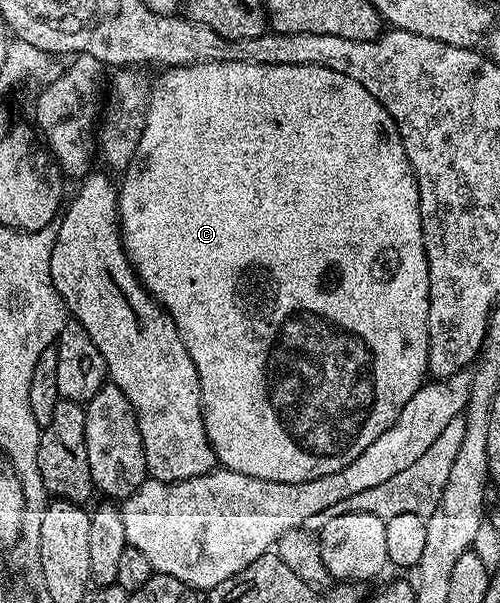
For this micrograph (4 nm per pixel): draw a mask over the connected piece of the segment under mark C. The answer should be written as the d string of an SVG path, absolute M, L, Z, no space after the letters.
M202 61L202 62L201 62L201 63L197 63L197 64L196 64L196 65L173 65L173 66L170 66L170 67L167 67L167 68L164 68L164 69L163 69L163 70L162 70L162 72L160 72L160 73L163 73L163 74L161 74L161 75L160 75L160 77L159 77L159 78L157 78L157 79L156 79L156 81L153 81L153 84L152 84L152 85L151 85L151 86L150 86L150 89L149 89L149 100L148 100L148 102L147 102L147 122L146 122L146 123L145 123L145 127L144 127L144 128L143 128L143 134L142 134L142 135L141 135L141 139L140 139L140 140L139 140L139 142L138 142L138 143L137 143L137 151L136 151L136 152L135 152L135 154L134 154L134 155L133 155L133 159L132 159L132 160L131 160L131 162L129 162L129 164L127 164L127 167L126 167L126 169L124 169L124 170L122 170L122 173L121 173L121 177L123 177L123 182L122 182L122 181L121 181L121 180L120 180L120 181L119 181L119 182L118 182L118 185L117 185L117 192L118 192L118 195L119 195L119 231L120 231L120 233L122 233L122 234L123 234L123 250L124 250L124 251L125 251L125 252L127 252L127 257L128 257L128 259L130 259L130 260L131 260L131 266L133 266L133 268L135 268L135 274L137 274L137 275L138 275L138 277L139 277L139 281L140 281L140 283L142 283L142 285L143 285L143 287L144 287L144 289L146 289L146 290L147 290L147 292L148 292L148 293L150 293L150 294L151 294L151 296L152 296L152 297L154 297L154 299L155 299L155 302L157 302L157 304L158 304L158 305L159 305L159 306L160 306L160 307L161 307L161 308L163 308L163 309L164 309L164 310L165 310L165 311L166 311L166 312L167 312L167 313L168 313L168 314L169 314L169 315L170 315L170 317L171 317L171 318L172 318L172 319L173 319L173 323L174 323L174 324L175 324L175 326L176 326L176 327L177 327L177 331L178 331L178 332L179 332L179 334L180 334L180 335L181 335L181 339L182 339L182 340L183 340L183 342L184 342L184 343L185 343L185 351L189 351L189 359L193 359L193 367L197 367L197 375L198 375L198 376L199 376L199 382L200 382L200 383L201 383L201 403L202 403L202 404L203 404L203 422L204 422L204 423L205 423L205 431L206 431L206 432L207 432L207 438L208 438L208 439L209 439L209 443L210 443L210 444L211 444L211 449L212 449L212 451L214 451L214 453L215 453L215 459L216 459L216 462L218 462L218 464L219 464L219 465L220 465L220 466L222 466L222 468L224 468L224 469L232 469L232 470L233 470L233 471L237 471L237 472L238 472L238 473L240 473L240 474L241 474L241 475L249 475L249 476L250 476L250 477L256 477L256 478L257 478L257 479L265 479L265 480L266 480L266 481L272 481L272 482L273 482L273 483L305 483L305 482L306 482L306 481L316 481L316 480L317 480L317 479L321 479L321 475L333 475L333 471L341 471L341 467L345 467L345 466L346 466L346 465L348 465L348 464L349 464L349 463L353 463L353 459L357 459L357 455L361 455L361 454L362 454L362 453L363 453L363 452L364 452L364 451L365 451L365 447L369 447L369 443L373 443L373 439L377 439L377 438L378 438L378 437L379 437L379 436L380 436L380 435L382 435L382 433L383 433L383 432L385 432L385 431L386 431L386 429L388 429L388 427L390 427L390 426L391 426L391 424L392 424L392 423L393 423L393 422L395 422L395 420L396 420L396 419L397 419L397 415L398 415L398 414L399 414L399 412L400 412L400 411L401 411L401 407L405 407L405 403L409 403L409 399L413 399L413 395L414 395L414 394L415 394L415 393L416 393L416 392L417 392L417 391L418 391L418 389L419 389L419 388L421 388L421 386L423 386L423 384L425 384L425 378L426 378L426 377L427 377L427 376L428 376L428 371L427 371L427 360L428 360L428 359L429 359L429 263L428 263L428 262L427 262L427 256L426 256L426 255L425 255L425 247L424 247L424 246L423 246L423 236L422 236L422 235L421 235L421 207L420 207L420 206L419 206L419 188L418 188L418 187L417 187L417 179L416 179L416 178L415 178L415 172L413 172L413 171L412 171L412 169L411 169L411 164L410 164L410 163L409 163L409 159L408 159L408 158L407 158L407 156L406 156L406 155L405 155L405 147L404 147L404 146L403 146L403 144L402 144L402 143L401 143L401 135L400 135L400 134L399 134L399 132L398 132L398 131L397 131L397 127L396 127L396 126L395 126L395 124L394 124L394 123L393 123L393 119L392 119L392 118L391 118L391 116L390 116L390 115L389 115L389 111L385 111L385 107L381 107L381 103L377 103L377 99L373 99L373 95L369 95L369 91L365 91L365 87L361 87L361 83L357 83L357 79L349 79L349 75L341 75L341 71L333 71L333 70L332 70L332 69L330 69L330 68L329 68L329 66L327 66L327 65L270 65L270 64L269 64L269 63L249 63L249 62L248 62L248 61Z

